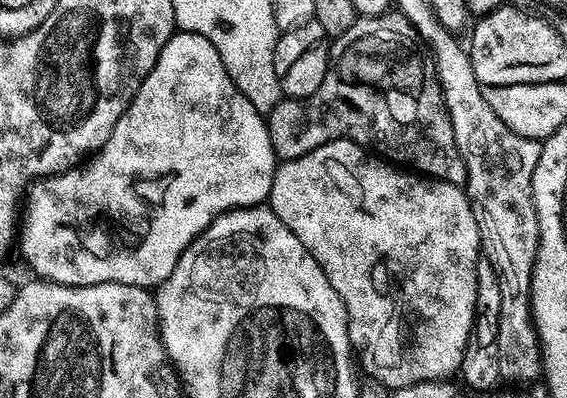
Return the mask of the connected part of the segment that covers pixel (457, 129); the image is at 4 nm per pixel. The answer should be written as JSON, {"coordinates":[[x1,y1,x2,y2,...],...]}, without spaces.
{"coordinates":[[443,33,443,45,439,45,435,37,427,37,422,44,431,52,433,73,439,78,443,92,443,106,447,109,459,154,467,168,465,192,479,224,479,239,482,248,492,258,509,257,513,267,511,281,515,279,515,283,525,289,525,283,531,283,531,270,539,253,539,217,531,217,535,197,533,194,527,197,527,185,533,187,533,171,537,167,541,145,536,138,513,132,499,118,497,111,485,103,470,52,459,46,460,38,456,34,447,37,448,33]]}

